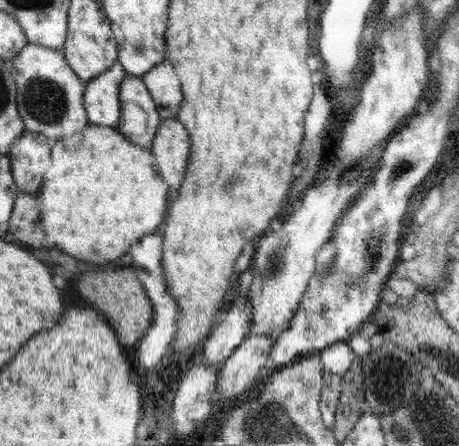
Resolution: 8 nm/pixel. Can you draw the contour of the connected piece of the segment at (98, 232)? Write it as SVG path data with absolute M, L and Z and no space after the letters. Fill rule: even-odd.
M89 122L82 131L52 142L51 154L51 165L48 174L44 174L38 200L46 234L54 238L60 250L76 256L78 260L104 264L122 259L136 240L158 230L168 210L168 186L157 171L151 149L128 141L115 127Z

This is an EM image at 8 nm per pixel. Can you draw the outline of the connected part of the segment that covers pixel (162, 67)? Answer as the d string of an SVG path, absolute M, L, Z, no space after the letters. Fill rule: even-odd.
M165 59L141 76L161 119L176 119L183 99L181 82Z

